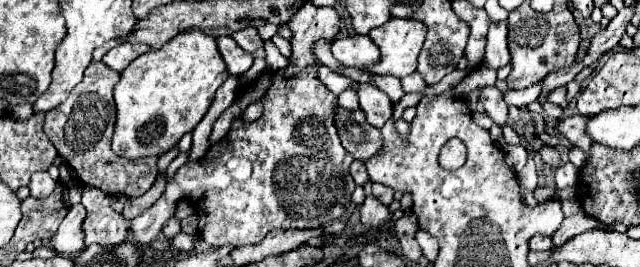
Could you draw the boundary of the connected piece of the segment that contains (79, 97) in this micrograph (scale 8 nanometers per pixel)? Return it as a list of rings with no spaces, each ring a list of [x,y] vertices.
[[[91,62],[81,84],[71,90],[69,98],[47,112],[43,132],[53,142],[61,158],[75,168],[75,174],[83,184],[97,186],[107,194],[125,194],[129,198],[137,198],[153,186],[157,178],[157,158],[127,160],[111,152],[111,134],[115,124],[113,86],[117,82],[119,72],[111,70],[103,62]]]

